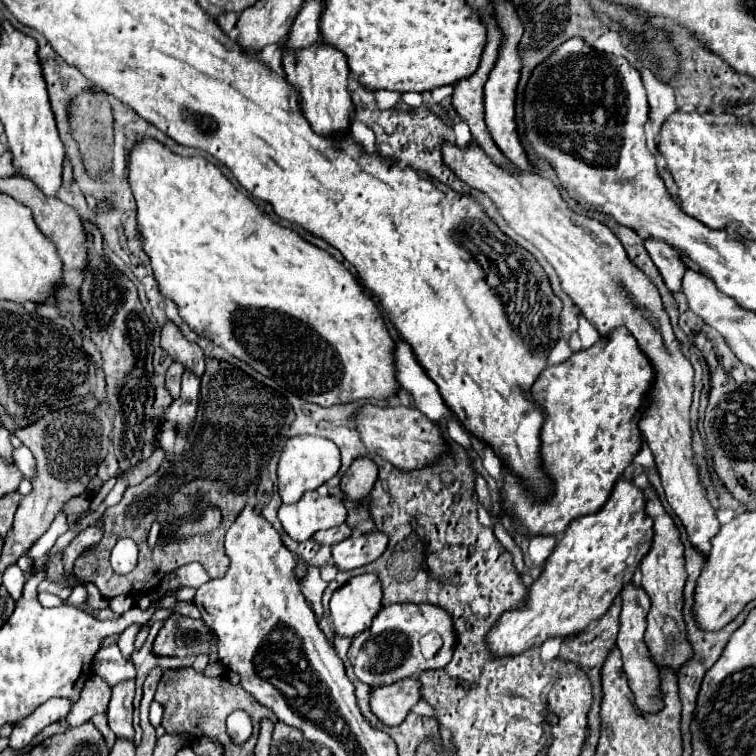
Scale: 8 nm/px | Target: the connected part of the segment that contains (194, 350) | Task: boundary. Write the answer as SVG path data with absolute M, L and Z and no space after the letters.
M165 324L163 332L161 332L161 348L175 362L181 362L185 370L191 370L199 378L203 376L203 372L205 372L203 350L197 344L185 340L185 336L181 336L181 332L175 324Z

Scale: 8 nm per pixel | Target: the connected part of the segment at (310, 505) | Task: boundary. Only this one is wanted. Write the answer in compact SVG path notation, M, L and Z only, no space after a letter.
M305 492L299 502L283 504L279 508L279 522L293 540L309 540L313 532L327 530L345 522L347 510L341 498L319 496L317 492Z

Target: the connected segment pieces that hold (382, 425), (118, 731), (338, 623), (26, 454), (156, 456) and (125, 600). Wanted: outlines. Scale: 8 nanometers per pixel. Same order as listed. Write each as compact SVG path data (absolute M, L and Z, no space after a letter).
M365 404L351 416L351 422L355 424L355 430L359 432L359 438L365 444L365 448L391 462L395 468L403 470L423 468L425 464L437 460L437 456L445 450L445 440L439 434L437 424L425 418L417 408L405 408L405 406L381 408Z
M135 682L117 684L113 688L113 696L109 702L107 718L109 726L115 732L117 738L127 738L133 742L135 730L133 730L133 694L135 694Z
M373 574L351 578L331 598L333 632L341 638L361 634L381 608L381 582Z
M21 446L21 448L15 450L15 462L17 462L17 468L21 468L23 478L31 482L33 476L35 476L35 458L33 458L33 454L25 446Z
M155 448L155 452L147 458L147 460L141 460L137 462L135 466L129 466L127 470L123 470L117 478L123 478L127 482L127 486L135 486L135 484L141 484L147 476L155 474L163 462L165 454L161 448Z
M119 595L111 600L108 600L108 607L118 615L122 615L134 605L133 596Z

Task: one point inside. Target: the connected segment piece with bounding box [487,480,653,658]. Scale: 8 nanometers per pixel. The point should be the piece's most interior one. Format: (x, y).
(597, 555)

